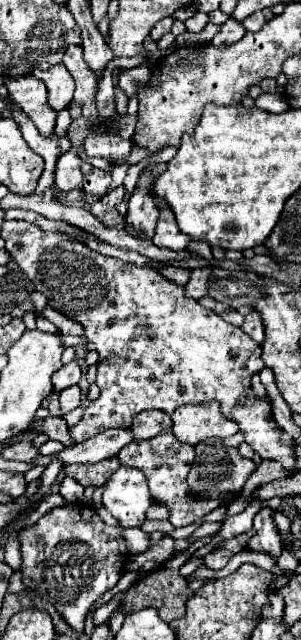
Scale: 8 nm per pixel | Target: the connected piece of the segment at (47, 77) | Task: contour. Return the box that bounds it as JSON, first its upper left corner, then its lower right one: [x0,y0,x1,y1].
[33,64,73,112]

